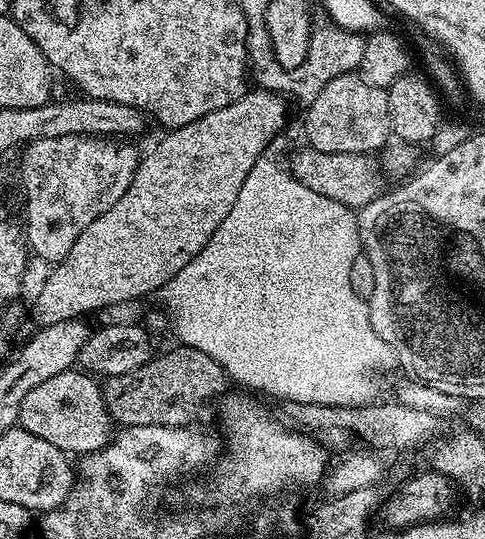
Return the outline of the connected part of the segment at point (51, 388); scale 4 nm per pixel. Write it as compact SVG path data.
M75 368L49 376L45 384L37 384L37 388L21 400L18 425L68 456L84 456L105 448L113 437L113 423L103 391L98 385L95 387L95 382L92 375Z

